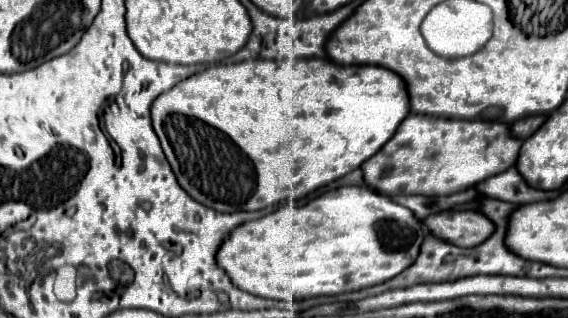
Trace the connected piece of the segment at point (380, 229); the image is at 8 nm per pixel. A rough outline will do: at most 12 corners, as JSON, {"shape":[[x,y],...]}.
{"shape":[[342,186],[242,224],[216,260],[292,302],[414,264],[412,210]]}

